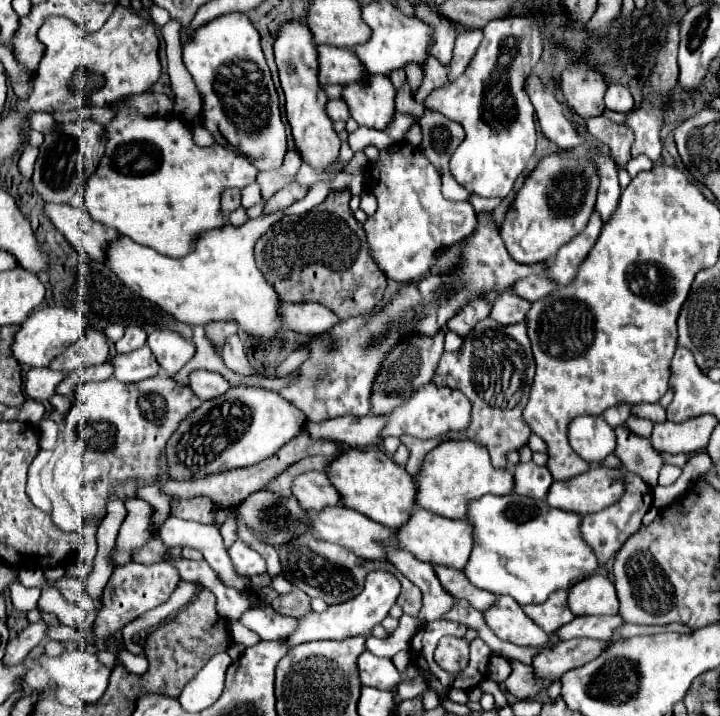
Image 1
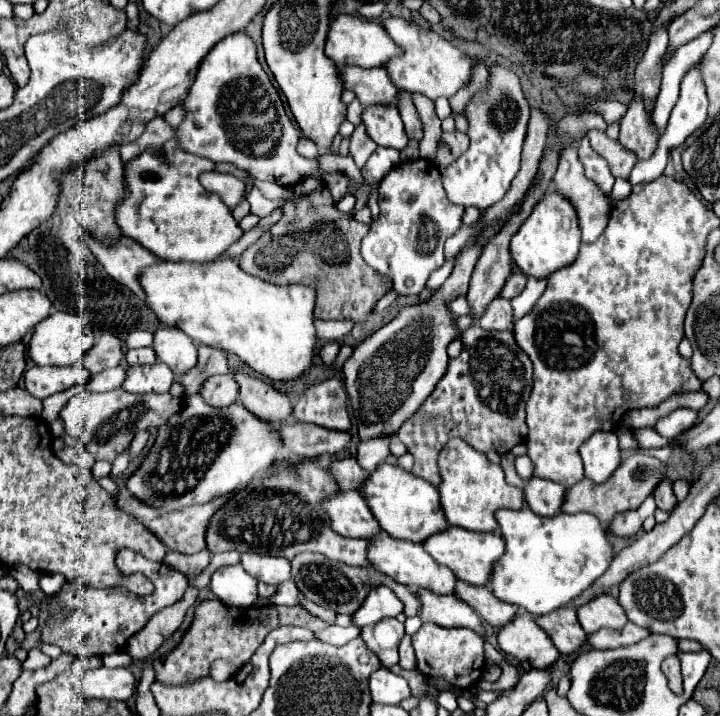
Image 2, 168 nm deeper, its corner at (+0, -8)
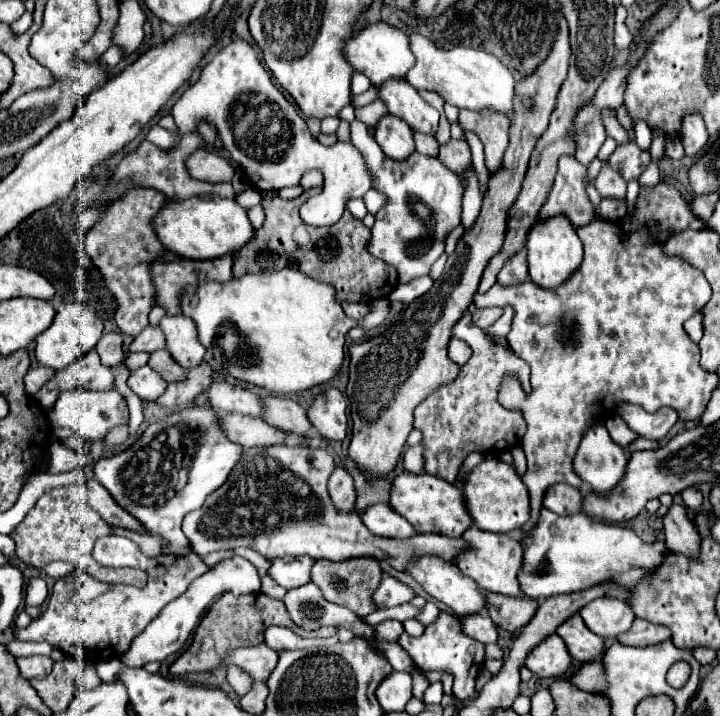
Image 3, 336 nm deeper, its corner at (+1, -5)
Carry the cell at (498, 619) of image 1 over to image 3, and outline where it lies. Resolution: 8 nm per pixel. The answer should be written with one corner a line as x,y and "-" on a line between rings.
553,633
535,645
525,659
525,667
537,677
559,677
571,667
571,655
567,653
563,639

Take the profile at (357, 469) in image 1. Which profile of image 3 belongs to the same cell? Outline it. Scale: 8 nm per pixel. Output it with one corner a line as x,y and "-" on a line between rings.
403,471
393,479
389,505
403,519
411,523
417,533
439,533
447,537
461,537
465,529
471,527
471,517
463,511
463,495
459,495
459,487
431,477
427,473
407,473

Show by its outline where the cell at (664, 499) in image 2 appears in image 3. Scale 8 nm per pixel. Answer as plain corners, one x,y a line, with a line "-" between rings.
673,503
663,517
663,529
665,529
665,545
673,551
685,553
685,555
697,555
699,549
699,535
687,517
687,511
683,505

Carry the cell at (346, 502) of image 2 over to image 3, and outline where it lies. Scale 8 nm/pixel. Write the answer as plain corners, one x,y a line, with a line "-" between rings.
377,503
367,507
361,513
361,521
373,535
397,537
397,539
417,535
417,531
413,531
411,525
401,515
397,515
387,503

